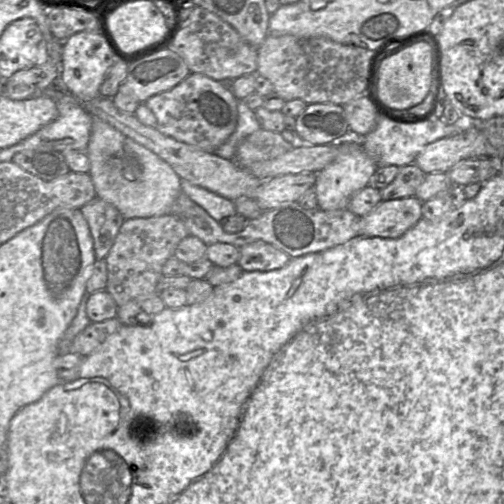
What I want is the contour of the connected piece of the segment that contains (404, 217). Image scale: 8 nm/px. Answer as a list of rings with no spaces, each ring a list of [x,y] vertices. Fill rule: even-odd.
[[[411,196],[381,201],[361,217],[361,233],[367,237],[398,238],[422,219],[422,201]]]

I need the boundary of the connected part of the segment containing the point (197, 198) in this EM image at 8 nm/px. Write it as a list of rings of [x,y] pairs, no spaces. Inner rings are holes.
[[[181,179],[181,189],[218,222],[224,217],[237,214],[233,201],[205,188],[193,185],[185,179]]]

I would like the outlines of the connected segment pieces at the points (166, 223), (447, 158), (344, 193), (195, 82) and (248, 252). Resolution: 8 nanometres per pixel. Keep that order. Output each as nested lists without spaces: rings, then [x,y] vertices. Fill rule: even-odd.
[[[172,214],[150,218],[126,219],[119,229],[115,242],[106,260],[106,291],[117,306],[143,295],[157,293],[156,286],[162,275],[165,262],[174,257],[179,242],[189,233],[184,223]]]
[[[474,126],[456,135],[437,140],[427,145],[416,157],[415,164],[425,174],[448,172],[458,162],[469,158],[499,159],[499,151],[495,149]]]
[[[364,150],[338,156],[317,173],[314,189],[318,208],[346,210],[351,198],[368,186],[376,170],[376,163]]]
[[[190,73],[171,90],[150,97],[146,106],[157,119],[156,129],[180,142],[214,153],[233,134],[237,102],[231,88],[200,73]]]
[[[257,240],[239,248],[237,264],[246,272],[271,271],[284,267],[291,257],[273,245]]]

